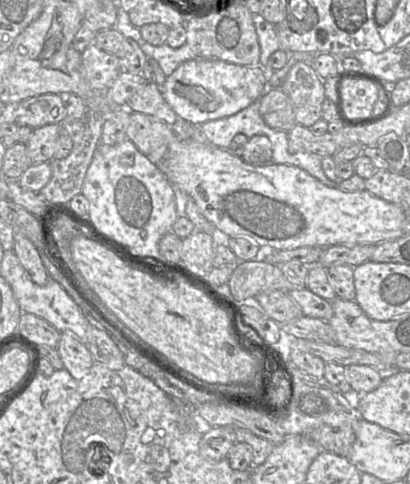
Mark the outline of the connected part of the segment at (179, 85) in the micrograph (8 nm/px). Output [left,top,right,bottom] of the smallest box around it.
[162,59,272,125]

